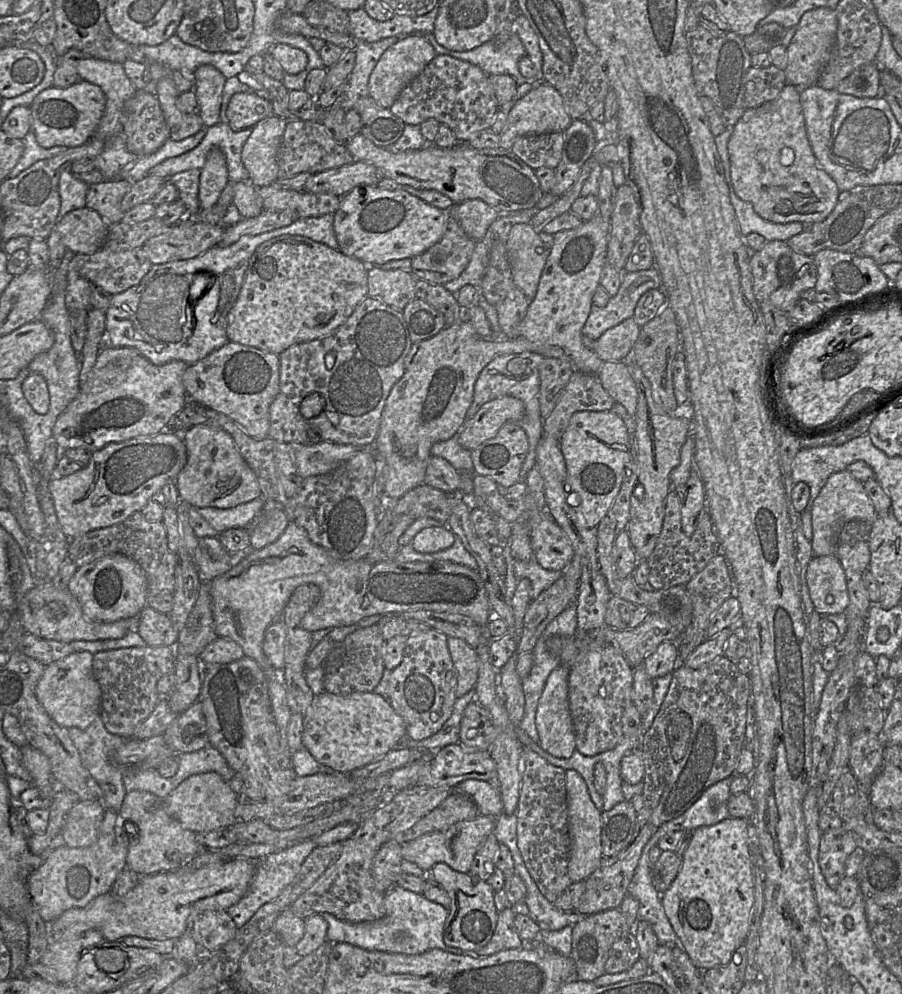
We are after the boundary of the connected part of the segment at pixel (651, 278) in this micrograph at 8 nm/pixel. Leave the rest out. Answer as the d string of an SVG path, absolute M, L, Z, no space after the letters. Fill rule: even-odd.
M655 266L637 272L623 270L621 286L607 305L600 308L592 304L582 335L598 340L607 330L634 317L637 303L646 292L660 288L662 288L662 281Z

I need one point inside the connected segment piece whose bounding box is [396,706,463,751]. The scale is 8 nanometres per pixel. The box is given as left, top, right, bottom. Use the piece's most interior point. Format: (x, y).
(449, 733)

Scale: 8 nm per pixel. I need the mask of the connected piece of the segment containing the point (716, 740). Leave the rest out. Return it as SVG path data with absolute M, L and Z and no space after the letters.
M725 654L698 669L683 664L677 665L672 673L672 681L665 699L652 725L644 734L640 747L636 748L645 765L642 793L644 806L637 815L633 837L620 852L610 857L603 857L595 872L585 880L585 891L575 905L574 912L591 915L618 908L628 893L628 887L643 849L652 835L664 823L688 810L710 786L735 773L744 745L747 703L750 696L749 675L742 673L737 662L729 659Z

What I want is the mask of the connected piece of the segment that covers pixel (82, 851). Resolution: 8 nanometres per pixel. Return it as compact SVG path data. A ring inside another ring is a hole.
M106 809L100 824L96 842L88 847L69 847L62 845L50 852L42 863L29 876L27 890L45 923L50 923L70 908L83 907L100 894L110 892L116 878L126 867L129 838L124 831L125 820L117 811Z

